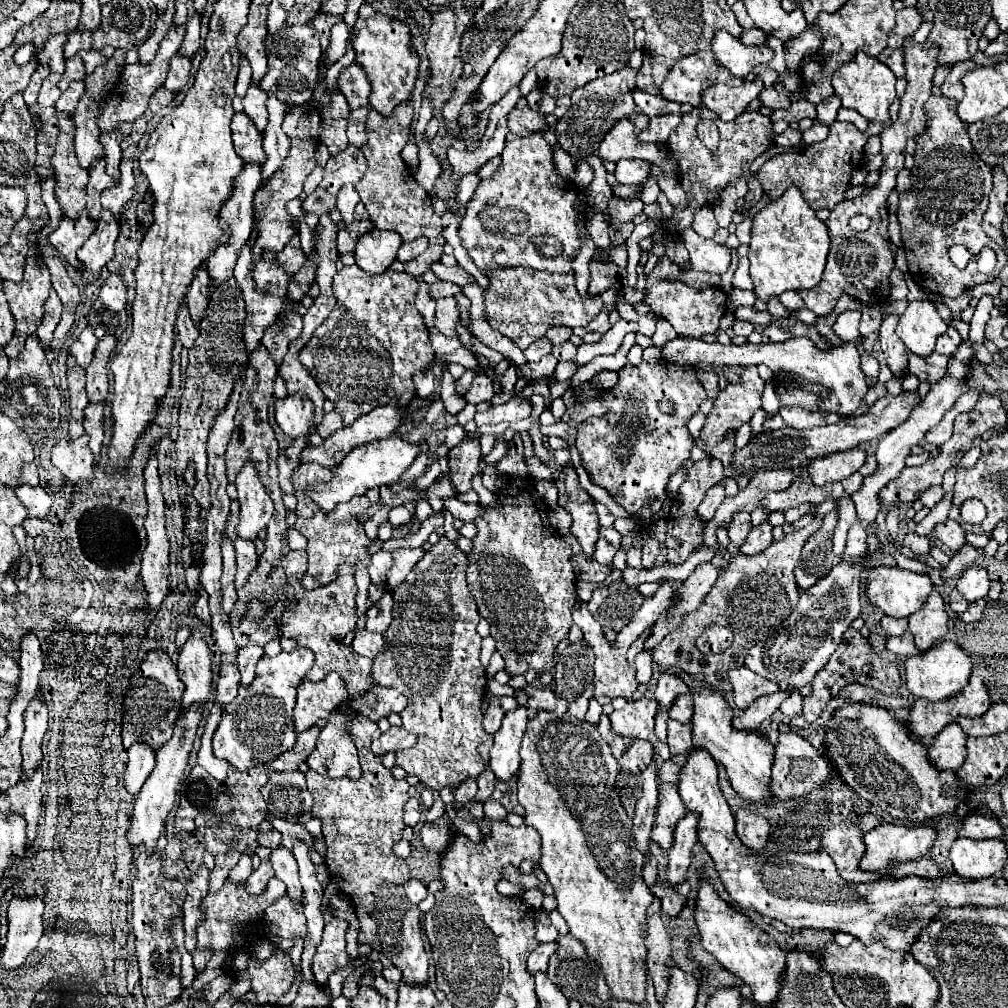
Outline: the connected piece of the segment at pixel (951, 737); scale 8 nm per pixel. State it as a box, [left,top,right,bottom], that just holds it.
[929,722,969,772]

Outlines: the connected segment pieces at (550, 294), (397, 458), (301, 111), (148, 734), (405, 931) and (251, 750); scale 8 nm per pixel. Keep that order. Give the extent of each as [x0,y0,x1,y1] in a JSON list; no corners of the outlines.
[[483,268,603,350],[305,434,419,512],[253,104,319,262],[121,650,183,752],[305,716,429,986],[213,646,313,772]]

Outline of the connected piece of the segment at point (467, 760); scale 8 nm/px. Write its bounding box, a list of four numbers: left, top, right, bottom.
[371,538,491,790]

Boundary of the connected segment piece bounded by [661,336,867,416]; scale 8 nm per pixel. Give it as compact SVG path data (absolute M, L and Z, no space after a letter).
M679 336L671 342L665 344L665 348L661 350L661 356L665 362L673 362L673 364L687 364L687 366L697 366L697 364L709 364L709 366L757 366L757 364L767 364L775 374L779 374L779 370L787 370L791 374L799 374L805 380L819 384L823 388L829 388L829 394L819 394L821 398L821 408L827 412L837 412L843 416L851 416L865 392L867 392L867 382L865 376L861 372L861 364L859 364L859 352L855 348L855 344L847 342L845 346L839 348L831 348L829 352L821 352L819 348L815 348L815 344L807 338L793 338L787 340L783 344L743 344L743 346L723 346L719 342L707 344L699 338L685 338Z

